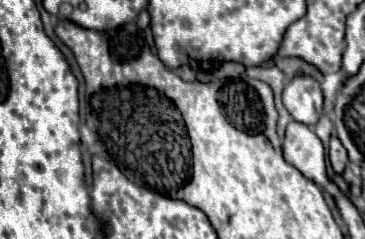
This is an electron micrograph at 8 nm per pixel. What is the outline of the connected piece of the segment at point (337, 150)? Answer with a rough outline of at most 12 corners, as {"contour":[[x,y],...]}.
{"contour":[[331,135],[329,159],[335,173],[343,173],[347,165],[347,151]]}

